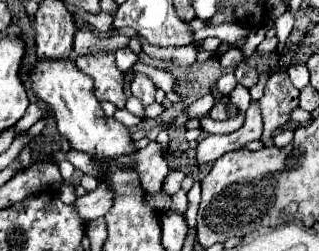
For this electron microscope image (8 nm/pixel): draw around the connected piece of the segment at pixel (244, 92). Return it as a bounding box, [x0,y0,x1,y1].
[230,85,250,113]

